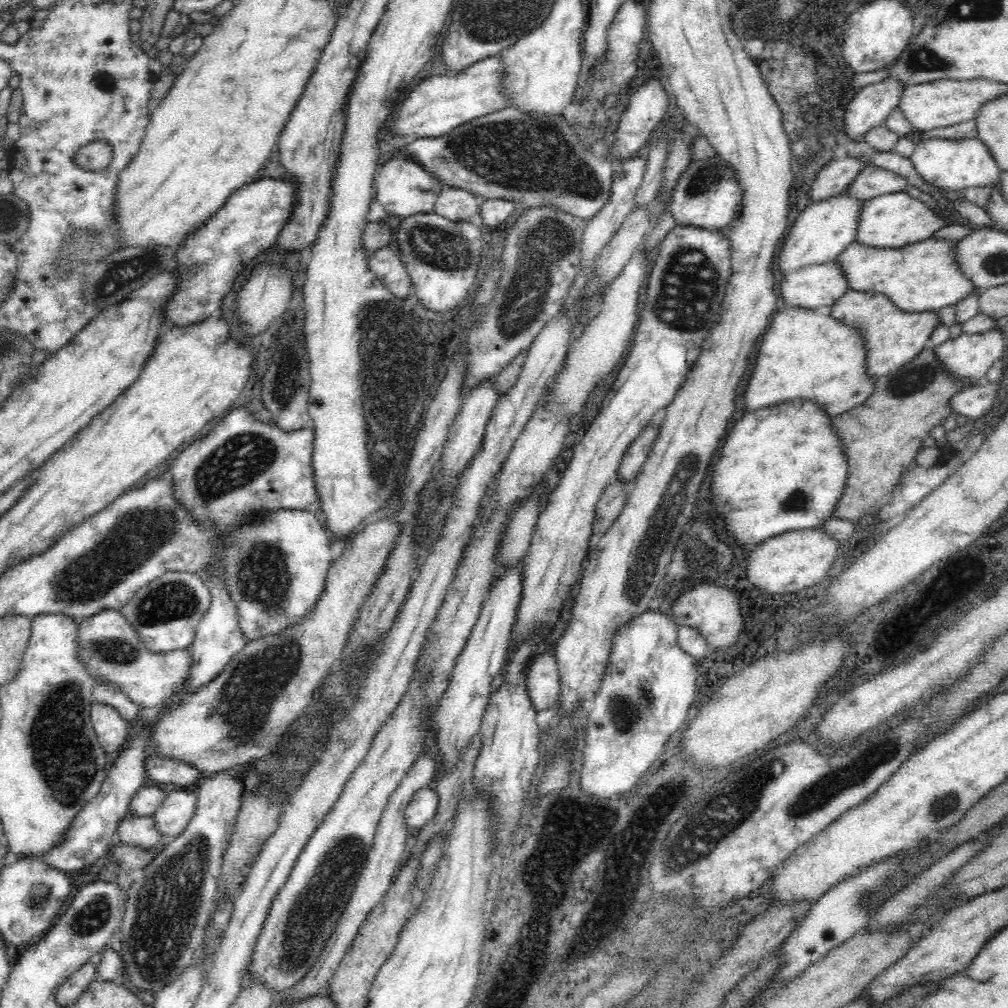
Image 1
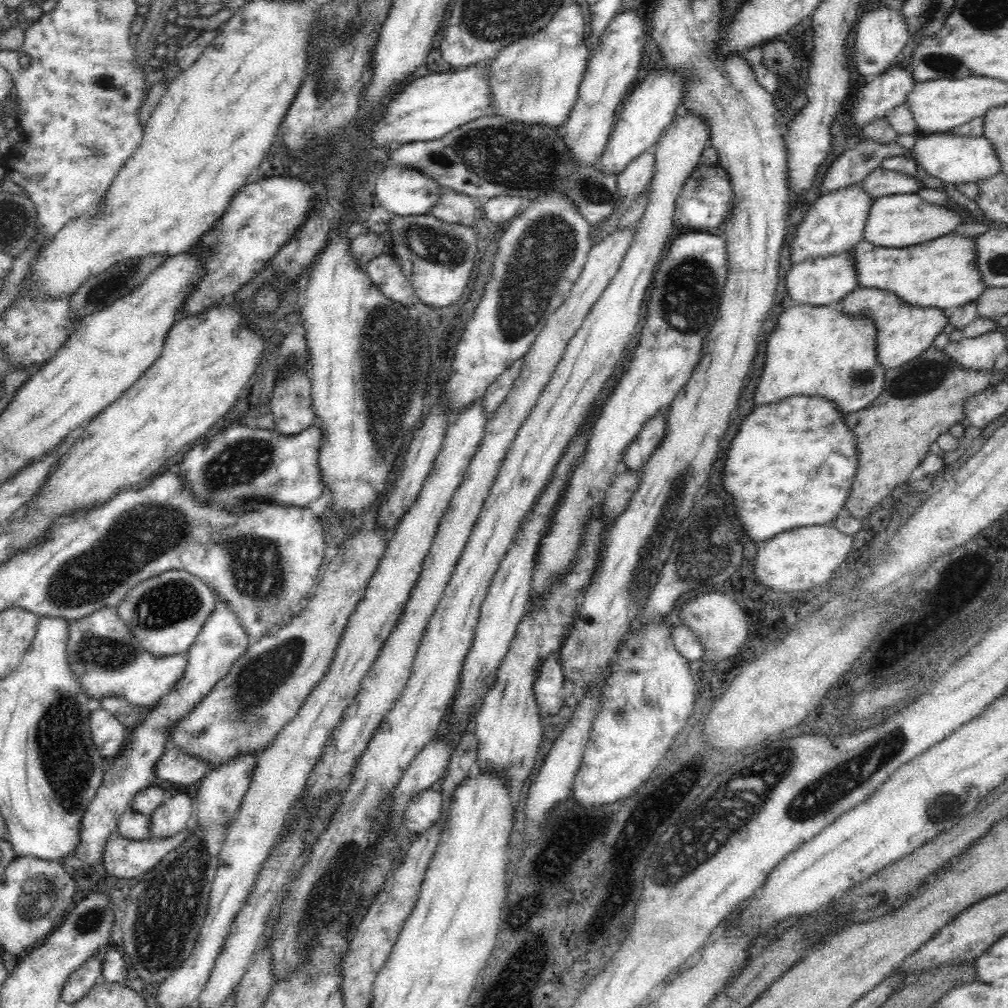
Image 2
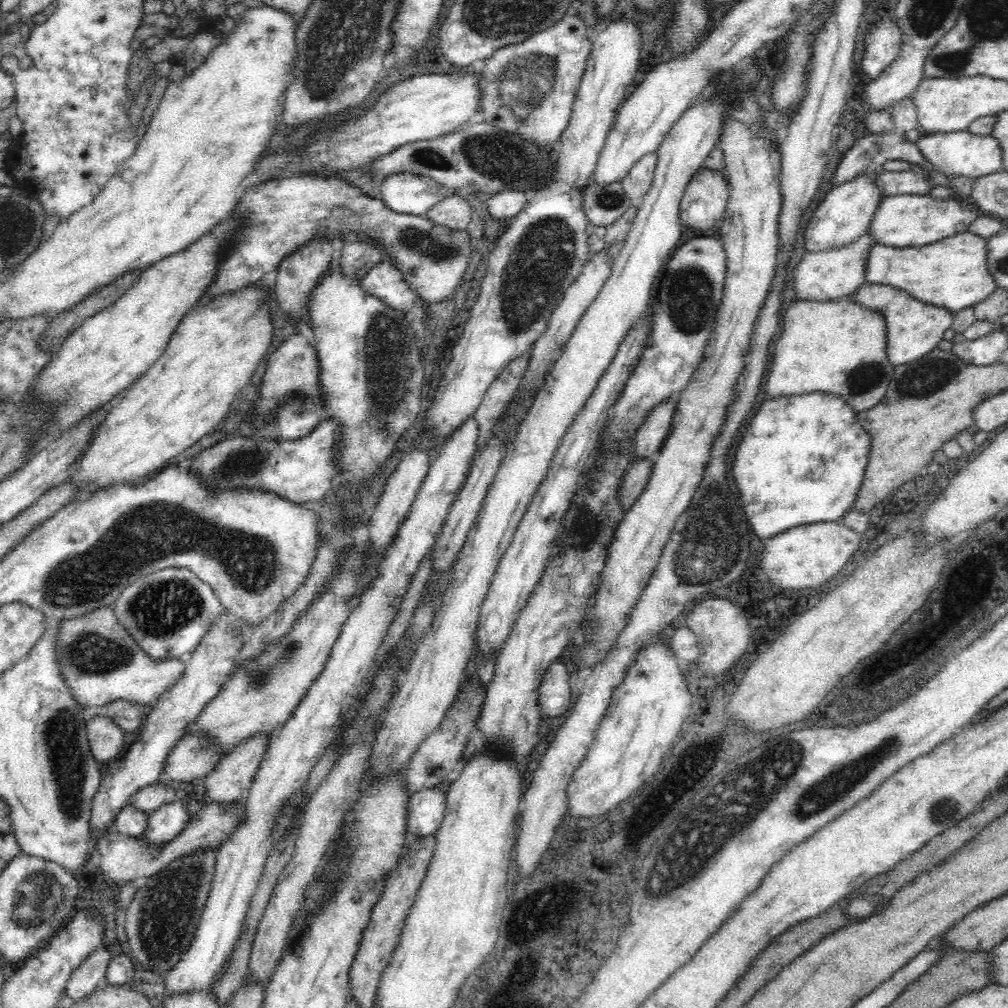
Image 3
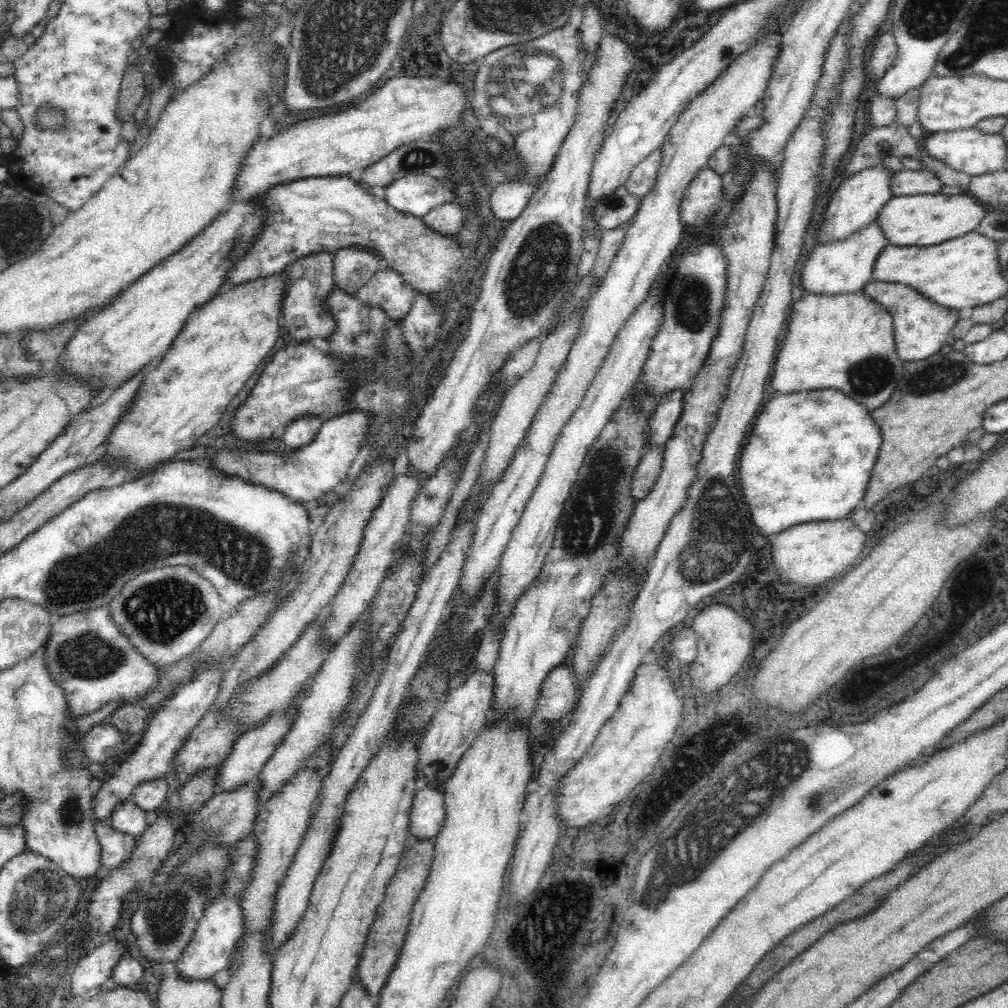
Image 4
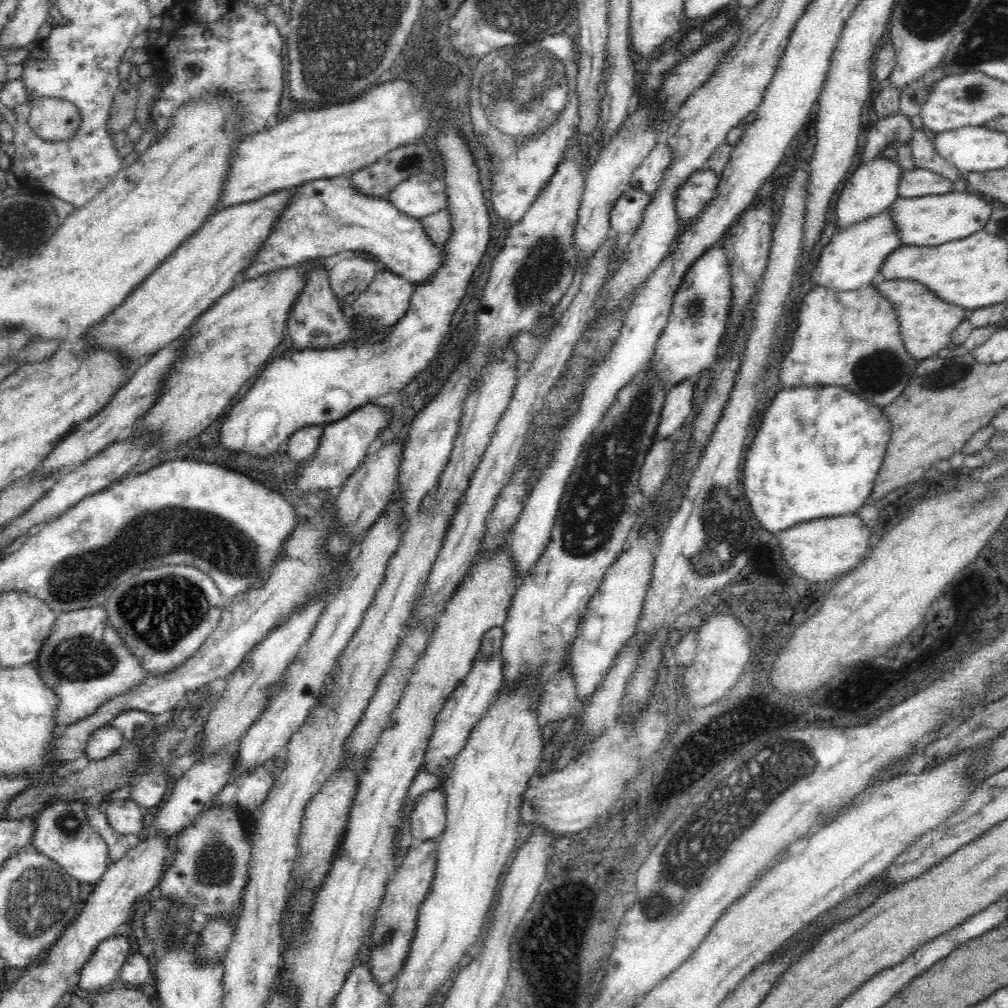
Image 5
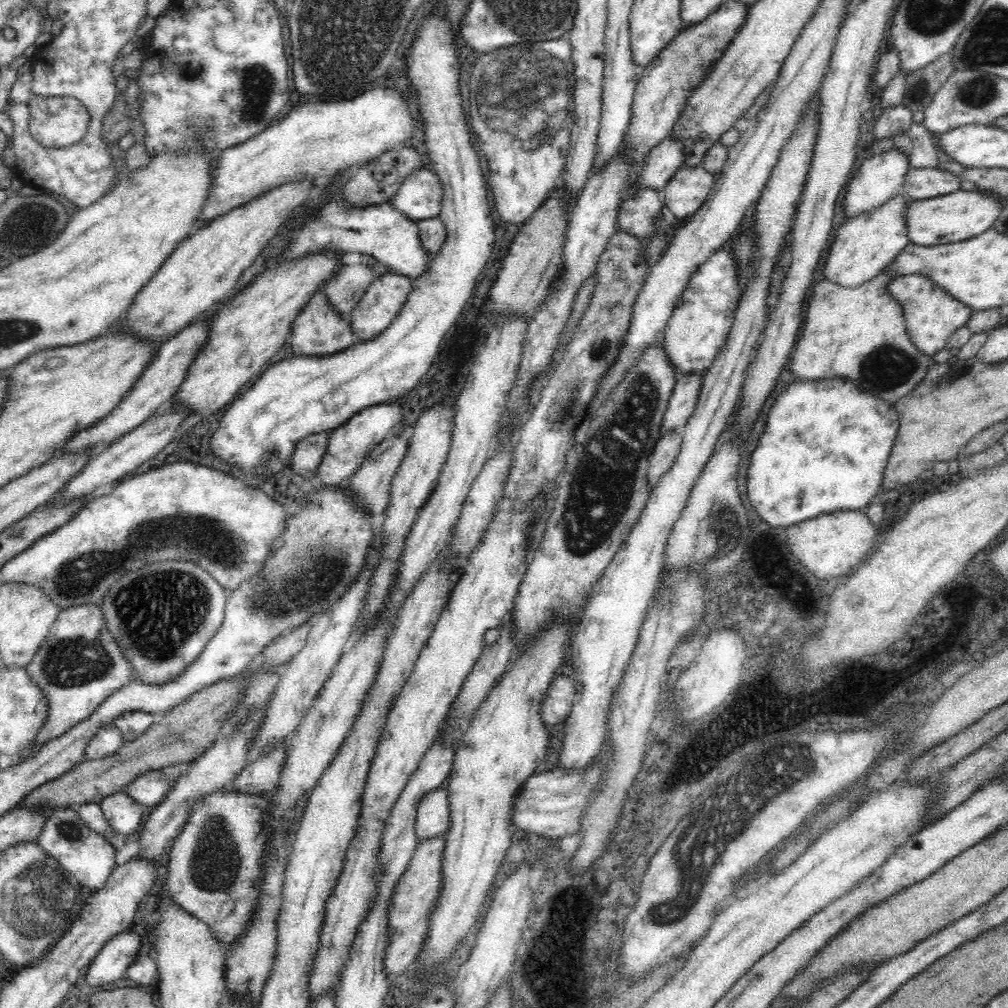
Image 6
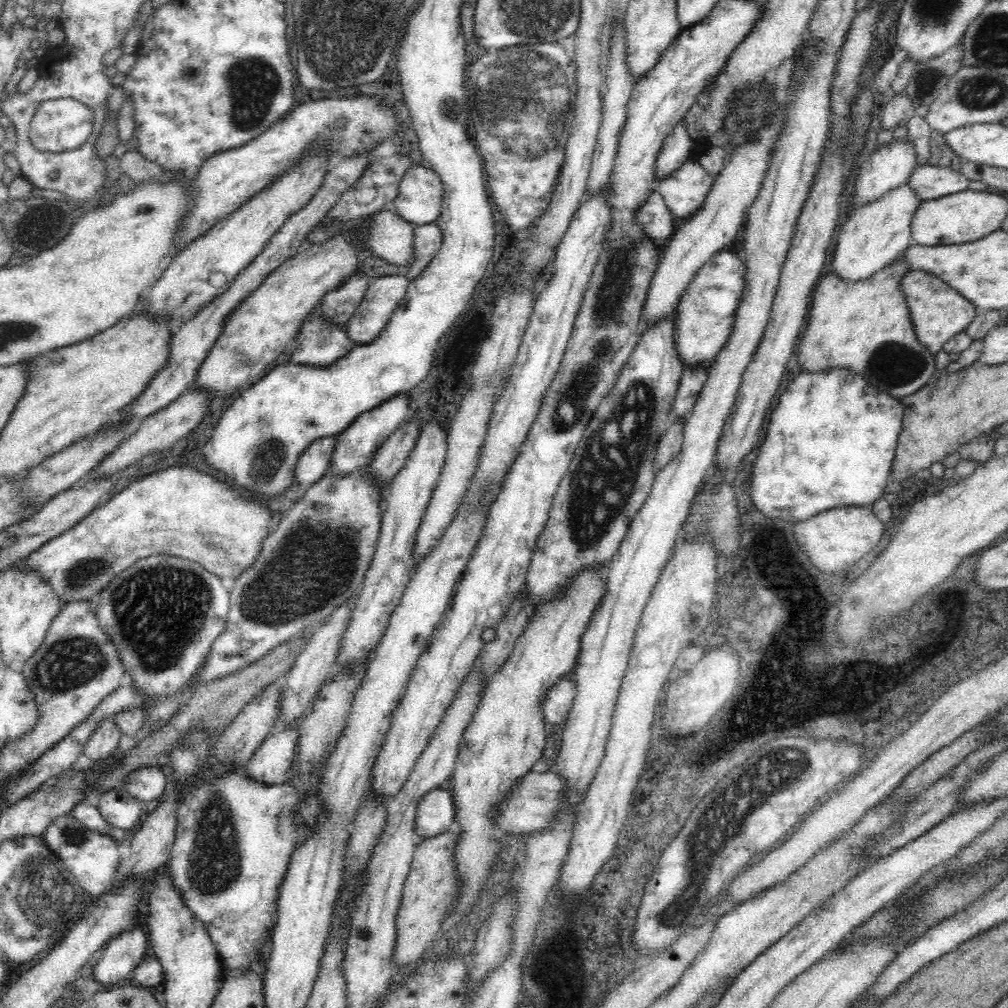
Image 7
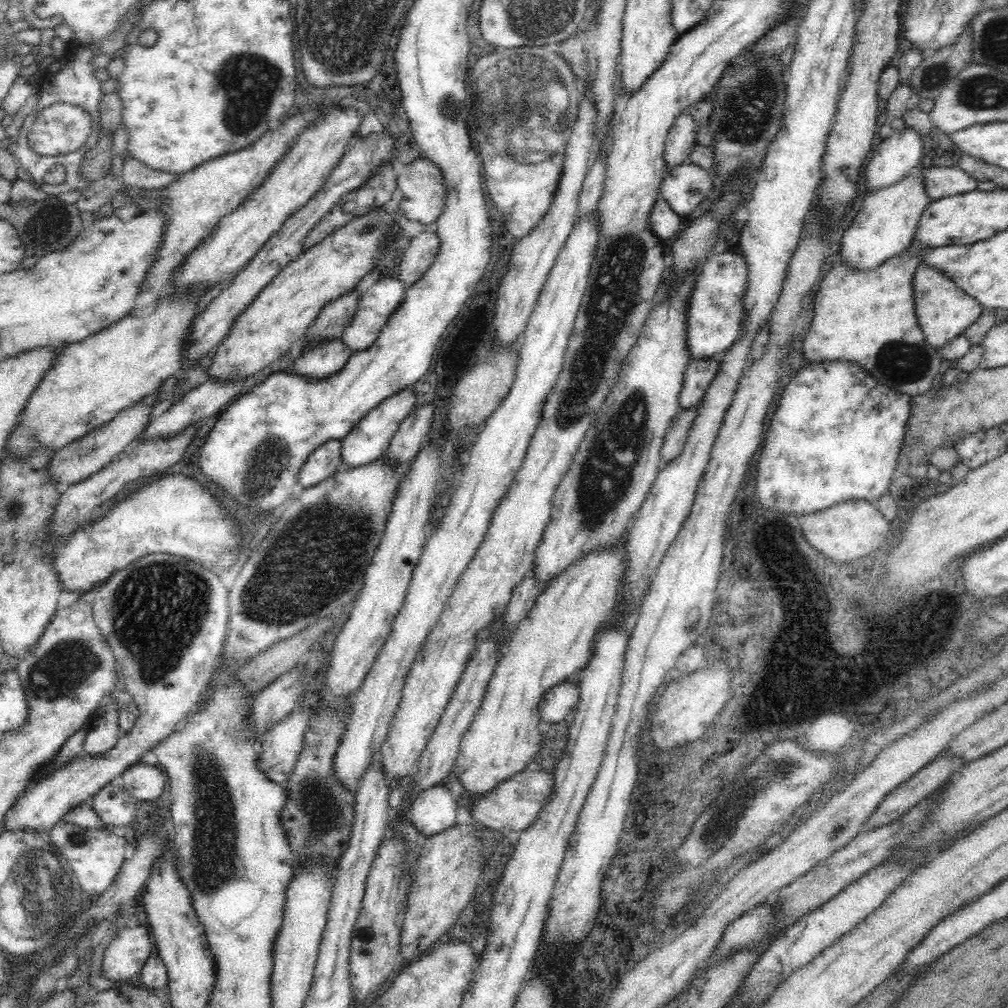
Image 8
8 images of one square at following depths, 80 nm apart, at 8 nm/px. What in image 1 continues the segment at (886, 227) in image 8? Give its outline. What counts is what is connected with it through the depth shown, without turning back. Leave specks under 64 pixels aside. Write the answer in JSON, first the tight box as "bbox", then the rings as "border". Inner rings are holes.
{"bbox":[780,261,848,310],"border":[[[835,261],[806,266],[796,272],[788,272],[780,282],[780,295],[792,307],[814,310],[820,307],[832,307],[848,290],[844,272]]]}

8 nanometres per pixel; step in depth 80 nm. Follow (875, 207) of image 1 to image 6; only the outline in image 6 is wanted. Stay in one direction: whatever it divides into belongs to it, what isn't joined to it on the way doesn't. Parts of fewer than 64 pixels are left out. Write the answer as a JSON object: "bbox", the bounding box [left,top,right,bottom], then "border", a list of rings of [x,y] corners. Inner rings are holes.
{"bbox":[904,188,1004,246],"border":[[[959,188],[948,194],[912,200],[904,210],[908,240],[920,246],[936,246],[974,238],[985,230],[992,229],[992,224],[998,218],[1003,205],[1004,202],[993,194]]]}

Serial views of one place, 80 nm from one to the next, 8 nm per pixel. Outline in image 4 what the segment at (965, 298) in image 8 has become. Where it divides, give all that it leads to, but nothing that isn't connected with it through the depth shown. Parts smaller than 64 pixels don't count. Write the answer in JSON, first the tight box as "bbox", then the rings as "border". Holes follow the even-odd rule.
{"bbox":[861,282,958,362],"border":[[[867,282],[861,292],[872,302],[884,306],[893,319],[894,349],[898,359],[904,362],[918,361],[940,351],[946,343],[948,334],[956,325],[958,313],[954,309],[939,306],[912,290],[910,286],[891,284],[891,282]]]}

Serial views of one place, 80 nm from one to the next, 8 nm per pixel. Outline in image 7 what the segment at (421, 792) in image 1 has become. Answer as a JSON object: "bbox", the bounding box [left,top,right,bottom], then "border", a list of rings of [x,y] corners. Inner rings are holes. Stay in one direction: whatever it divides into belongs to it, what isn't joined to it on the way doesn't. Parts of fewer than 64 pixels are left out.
{"bbox":[415,786,455,839],"border":[[[448,786],[429,790],[418,802],[415,834],[422,839],[455,827],[455,807]]]}

